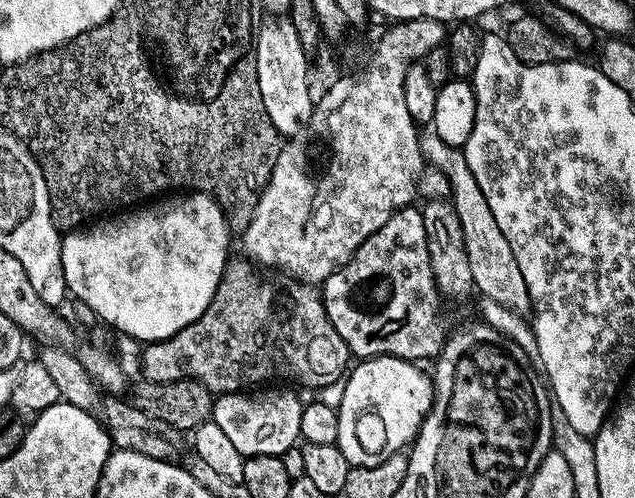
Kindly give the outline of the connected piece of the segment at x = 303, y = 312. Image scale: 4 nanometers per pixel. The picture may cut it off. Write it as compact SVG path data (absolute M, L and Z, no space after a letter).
M227 262L226 271L222 274L222 280L208 309L204 309L202 316L192 321L192 325L180 329L172 337L159 339L157 343L147 343L141 348L141 378L152 381L195 379L211 393L238 393L243 389L250 389L253 383L266 385L269 384L266 383L269 379L274 379L285 371L288 378L295 379L306 387L326 387L334 382L337 384L347 374L352 356L340 333L332 329L332 321L328 321L321 290L313 283L299 283L289 277L274 277L278 279L254 283L250 276L251 264L241 262Z

